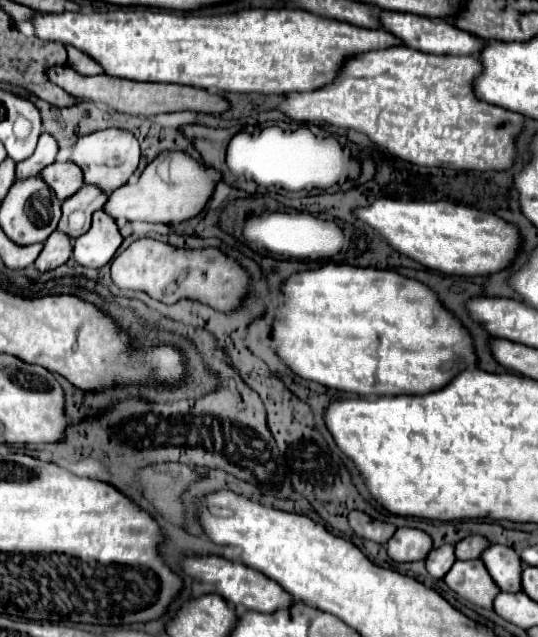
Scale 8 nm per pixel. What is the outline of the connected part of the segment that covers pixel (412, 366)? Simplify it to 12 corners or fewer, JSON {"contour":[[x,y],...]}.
{"contour":[[325,263],[271,349],[307,381],[423,395],[475,365],[415,279]]}

